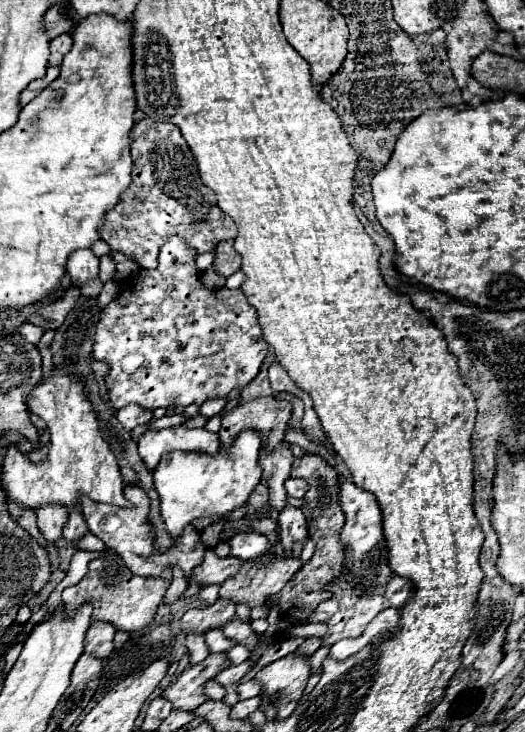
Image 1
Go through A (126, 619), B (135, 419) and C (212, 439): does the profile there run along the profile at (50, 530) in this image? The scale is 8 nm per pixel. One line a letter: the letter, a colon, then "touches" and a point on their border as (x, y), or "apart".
A: apart
B: apart
C: apart

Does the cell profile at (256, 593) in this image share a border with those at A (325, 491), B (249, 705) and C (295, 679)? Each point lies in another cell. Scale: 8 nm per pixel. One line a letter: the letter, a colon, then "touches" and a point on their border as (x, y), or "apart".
A: touches (284, 584)
B: apart
C: apart

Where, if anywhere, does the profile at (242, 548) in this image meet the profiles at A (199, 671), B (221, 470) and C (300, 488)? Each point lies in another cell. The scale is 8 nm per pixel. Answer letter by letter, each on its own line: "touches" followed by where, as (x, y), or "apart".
A: apart
B: apart
C: apart

